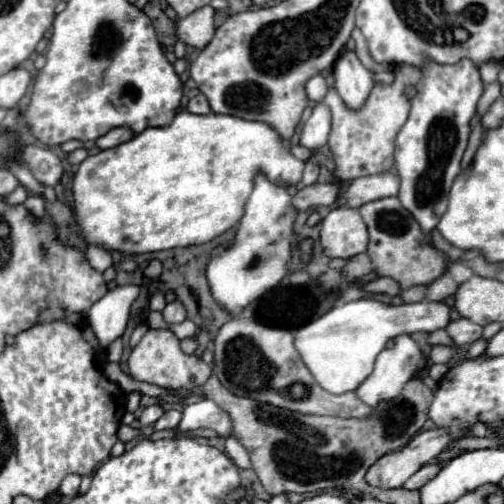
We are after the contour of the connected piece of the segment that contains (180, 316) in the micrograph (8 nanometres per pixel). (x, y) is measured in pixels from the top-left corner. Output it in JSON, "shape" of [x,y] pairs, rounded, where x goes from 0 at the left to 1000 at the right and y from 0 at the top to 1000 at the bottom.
{"shape":[[[337,599],[329,603],[329,611],[321,615],[321,627],[333,643],[353,643],[353,639],[365,639],[369,635],[369,619],[365,619],[365,607],[357,599]]]}

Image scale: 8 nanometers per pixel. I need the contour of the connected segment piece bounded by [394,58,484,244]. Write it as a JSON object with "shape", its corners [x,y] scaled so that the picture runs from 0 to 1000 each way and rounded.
{"shape":[[[913,119],[897,131],[845,123],[837,131],[829,187],[817,194],[817,214],[806,246],[786,274],[786,337],[794,349],[794,401],[825,433],[849,484],[857,456],[885,421],[897,361],[913,345],[913,321],[933,270],[933,234],[944,222],[944,202],[960,179],[952,143],[933,119]]]}

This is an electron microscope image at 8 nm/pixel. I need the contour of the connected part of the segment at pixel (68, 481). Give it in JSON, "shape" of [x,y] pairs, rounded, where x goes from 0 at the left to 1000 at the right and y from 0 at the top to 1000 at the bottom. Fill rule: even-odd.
{"shape":[[[135,940],[135,944],[123,952],[119,980],[135,984],[135,988],[147,988],[147,984],[155,980],[155,964],[159,964],[159,944],[155,944],[155,940]]]}

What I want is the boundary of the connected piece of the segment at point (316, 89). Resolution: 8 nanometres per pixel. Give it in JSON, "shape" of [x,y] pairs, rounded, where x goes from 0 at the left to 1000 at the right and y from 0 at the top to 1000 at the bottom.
{"shape":[[[635,147],[619,151],[619,155],[611,159],[611,167],[607,167],[607,187],[611,187],[611,194],[623,198],[623,202],[639,198],[643,187],[647,187],[647,179],[651,179],[647,159],[643,159],[643,151],[635,151]]]}

